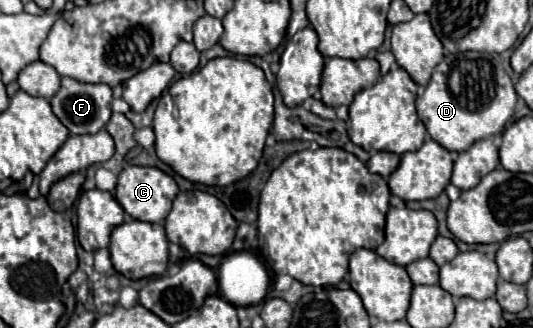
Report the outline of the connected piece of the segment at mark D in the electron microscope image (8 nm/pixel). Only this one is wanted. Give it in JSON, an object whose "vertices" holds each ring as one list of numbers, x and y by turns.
{"vertices":[[446,54,434,68,430,84,416,98,418,116,428,134,450,152,464,152,476,140,500,134,514,114,516,90,496,54]]}

